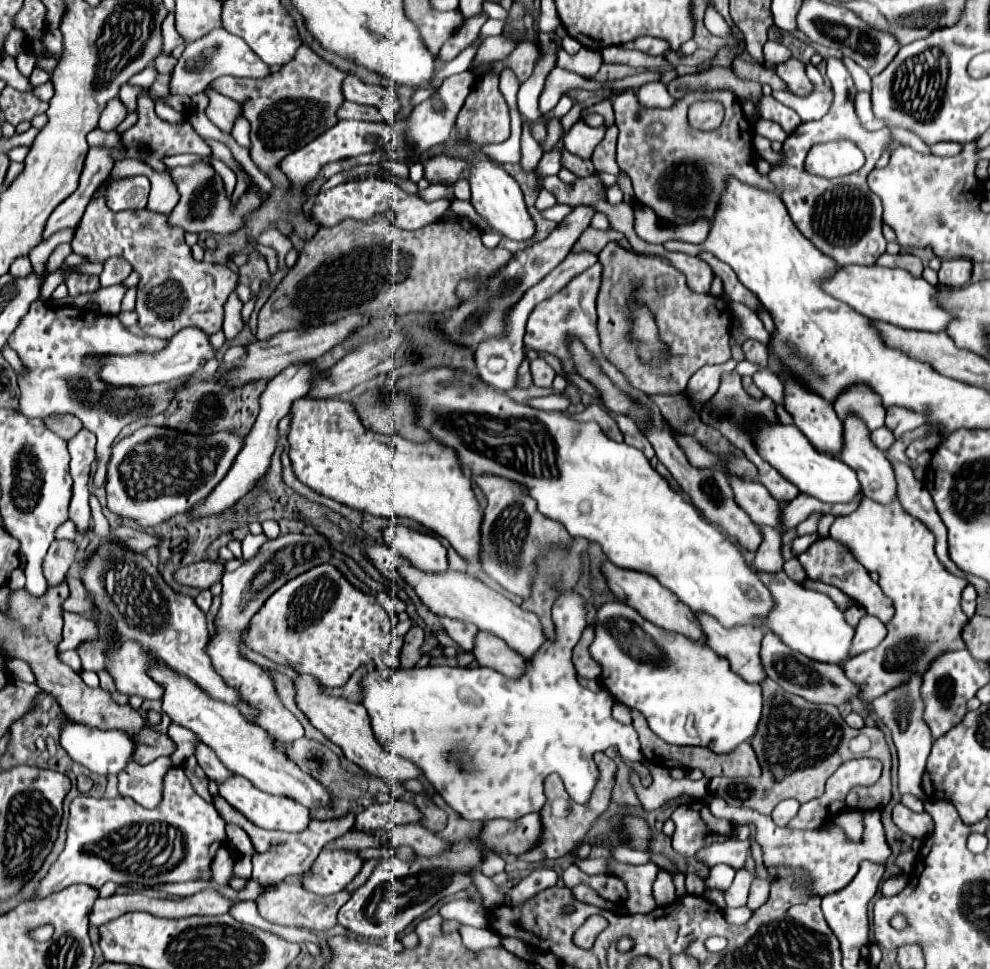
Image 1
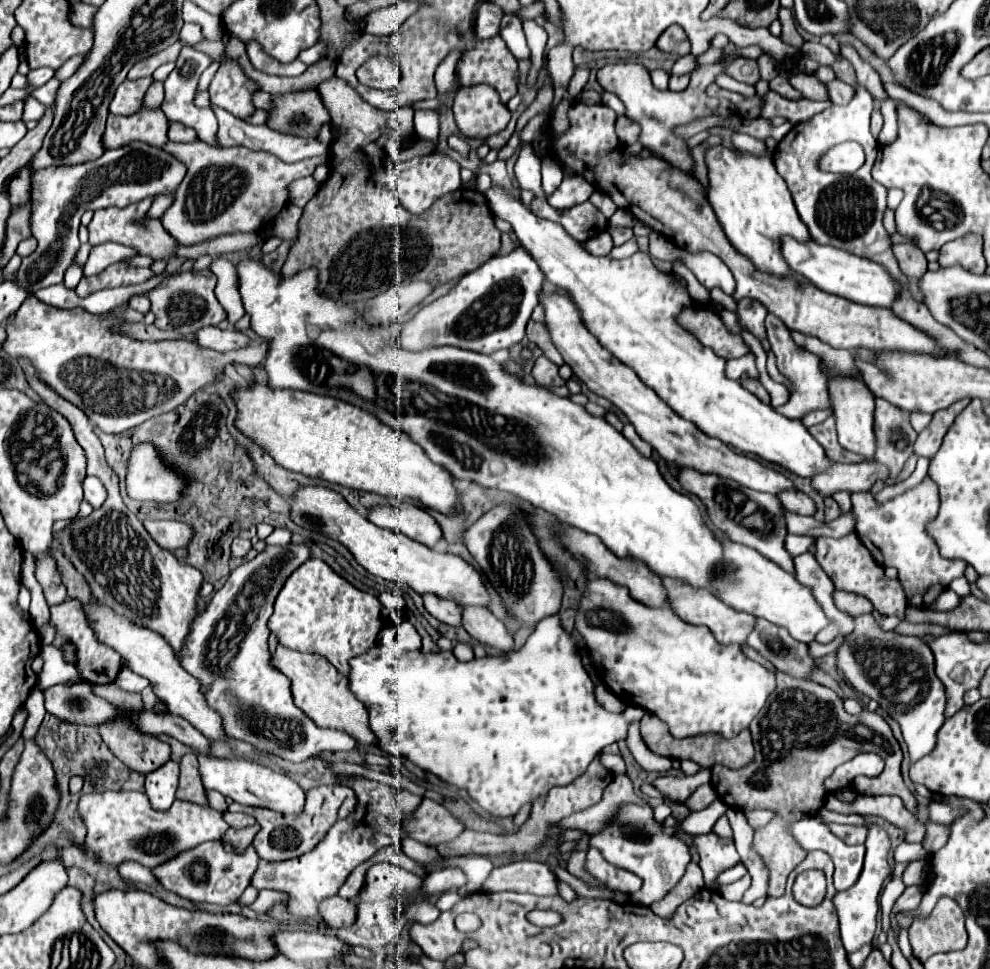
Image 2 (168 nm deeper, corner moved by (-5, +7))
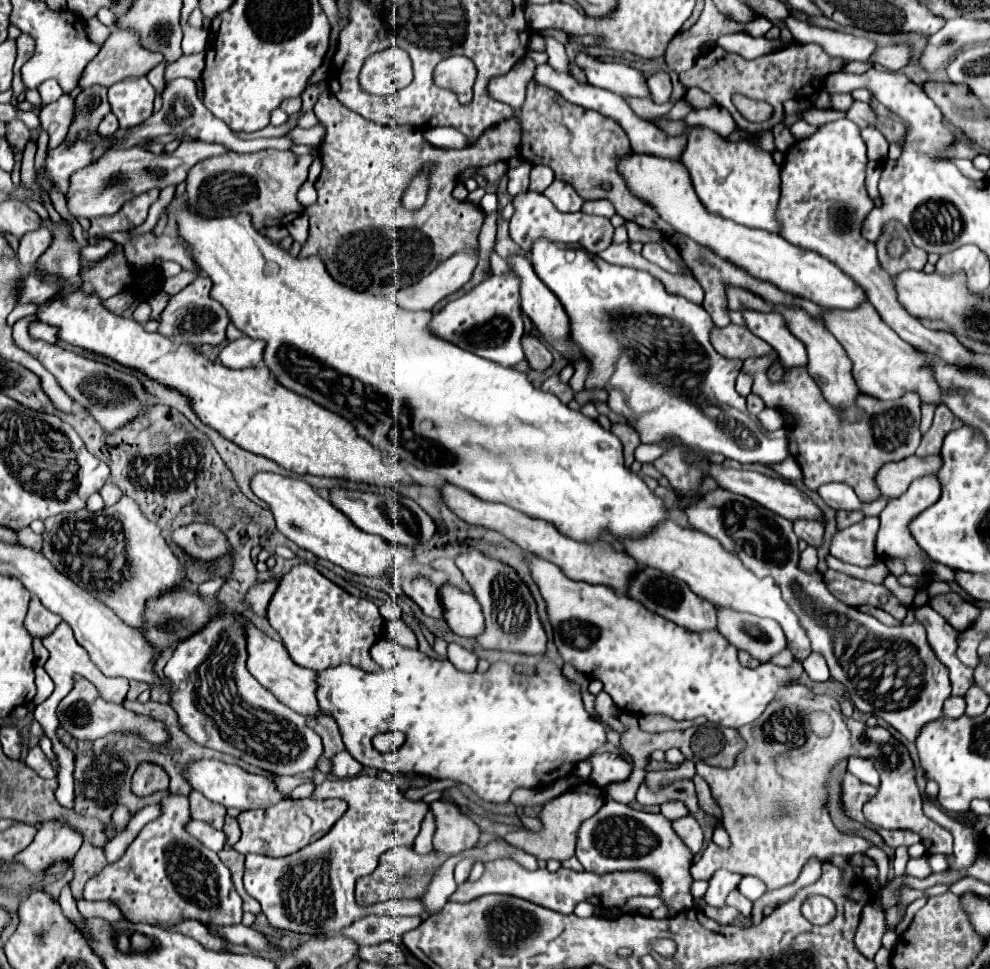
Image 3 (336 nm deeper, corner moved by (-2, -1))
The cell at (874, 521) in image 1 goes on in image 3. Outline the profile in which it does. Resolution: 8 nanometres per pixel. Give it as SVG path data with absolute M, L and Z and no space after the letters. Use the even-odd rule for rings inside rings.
M932 474L930 476L920 476L918 480L914 480L910 484L910 488L902 496L892 498L886 504L886 508L880 512L880 530L878 530L878 536L876 536L876 552L880 556L884 556L884 554L894 556L894 558L902 556L906 560L906 572L908 574L924 574L926 572L926 566L924 566L924 560L922 560L922 556L926 556L926 554L918 548L916 540L912 538L912 534L908 530L908 524L922 510L926 510L928 506L938 502L940 492L942 492L942 488L940 488L940 482L938 482L936 476L932 476Z

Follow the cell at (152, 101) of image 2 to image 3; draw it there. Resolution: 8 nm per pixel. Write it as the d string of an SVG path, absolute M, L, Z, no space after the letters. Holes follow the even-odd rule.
M160 62L158 66L154 66L148 72L148 80L152 82L152 86L156 88L156 92L160 92L164 88L164 70L166 70L166 62Z

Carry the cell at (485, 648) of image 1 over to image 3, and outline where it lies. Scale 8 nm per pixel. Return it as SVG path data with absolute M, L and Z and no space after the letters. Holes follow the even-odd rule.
M442 584L440 588L444 620L450 630L458 636L476 638L484 630L484 616L478 600L472 594L466 594L450 584Z

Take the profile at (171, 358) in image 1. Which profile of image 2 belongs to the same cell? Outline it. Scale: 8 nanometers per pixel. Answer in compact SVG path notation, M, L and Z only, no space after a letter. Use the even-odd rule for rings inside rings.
M205 326L195 332L195 342L203 348L211 348L217 352L229 352L237 350L249 344L249 338L241 332L235 332L233 328L221 330L217 326Z

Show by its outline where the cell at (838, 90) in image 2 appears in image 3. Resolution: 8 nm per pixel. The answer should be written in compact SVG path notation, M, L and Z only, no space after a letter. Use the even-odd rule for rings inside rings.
M854 102L852 108L848 110L846 114L848 120L852 120L854 124L858 124L858 128L866 128L866 126L878 126L876 124L876 112L872 110L870 104L864 104L864 102Z

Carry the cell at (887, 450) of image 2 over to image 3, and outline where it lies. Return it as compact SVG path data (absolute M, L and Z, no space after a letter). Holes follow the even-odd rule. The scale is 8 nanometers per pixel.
M774 352L770 356L750 358L744 362L742 370L754 378L752 392L758 394L768 408L778 408L780 412L790 414L792 422L786 428L786 432L790 432L790 454L798 460L798 464L804 472L804 484L810 490L818 490L818 486L828 484L828 482L844 482L854 488L856 496L862 502L872 502L872 470L878 470L882 464L898 462L906 456L912 456L920 444L922 432L920 432L918 394L908 392L906 396L902 396L902 400L884 402L884 400L874 400L874 396L862 396L862 392L860 392L854 408L846 408L846 416L844 416L844 410L834 408L832 404L828 404L824 400L818 384L806 372L806 368L784 368L784 376L778 382L768 380L766 372L776 360L778 360L778 354L774 354Z

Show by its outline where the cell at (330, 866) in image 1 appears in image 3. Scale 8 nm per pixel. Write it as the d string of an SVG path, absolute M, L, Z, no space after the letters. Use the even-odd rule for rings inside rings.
M376 776L326 780L314 788L310 798L342 798L348 802L348 812L326 836L292 856L246 856L244 888L260 902L268 922L278 930L310 936L336 936L342 928L348 928L366 916L420 916L424 908L418 900L390 900L362 908L354 900L354 884L362 875L369 875L375 870L378 858L386 850L414 844L420 824L428 812L428 804L406 798L394 782L384 782Z

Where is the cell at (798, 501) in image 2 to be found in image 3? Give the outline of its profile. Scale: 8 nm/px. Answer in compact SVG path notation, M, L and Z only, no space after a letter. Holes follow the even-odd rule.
M796 520L794 522L794 532L798 538L802 538L806 544L820 548L822 538L824 538L824 526L814 520Z

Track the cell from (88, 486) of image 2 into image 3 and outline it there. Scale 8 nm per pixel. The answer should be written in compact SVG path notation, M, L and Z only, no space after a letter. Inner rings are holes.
M112 482L110 484L106 484L102 490L100 490L100 494L102 494L102 498L104 498L104 502L110 506L110 504L116 504L122 496L124 496L124 492L118 488L118 486L114 486Z

